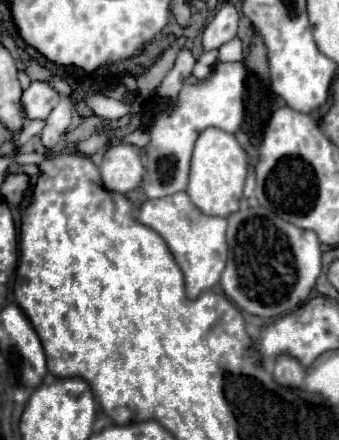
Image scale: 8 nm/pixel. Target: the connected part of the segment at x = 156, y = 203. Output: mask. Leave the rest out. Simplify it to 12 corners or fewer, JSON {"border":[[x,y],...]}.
{"border":[[176,192],[140,206],[196,300],[226,266],[226,218]]}

